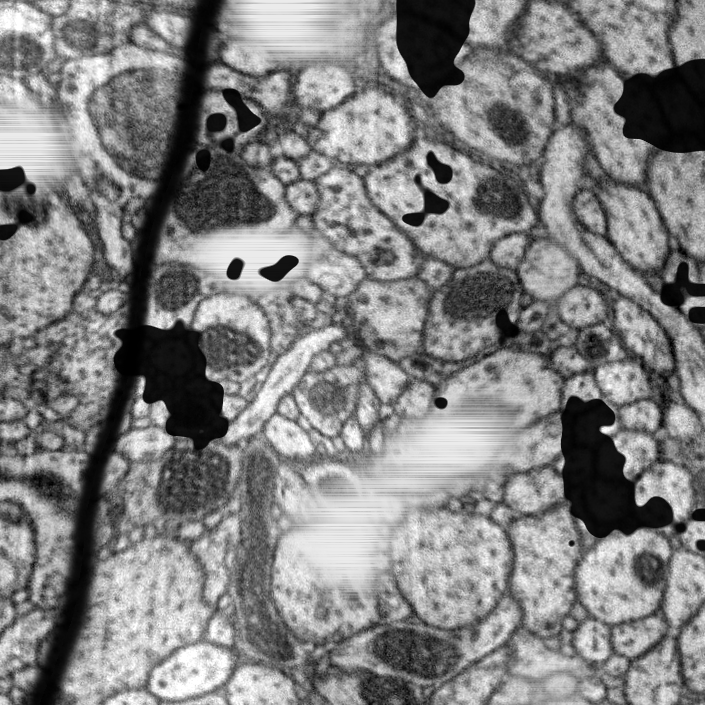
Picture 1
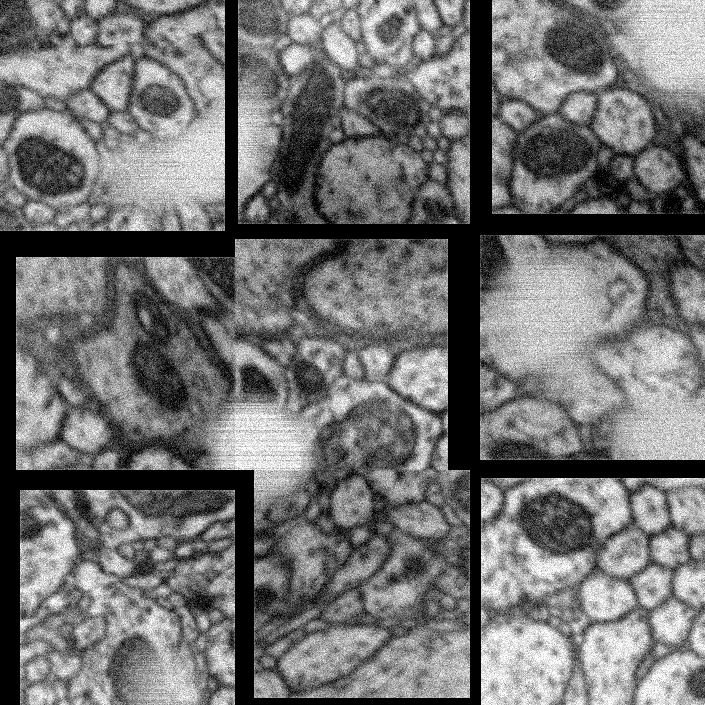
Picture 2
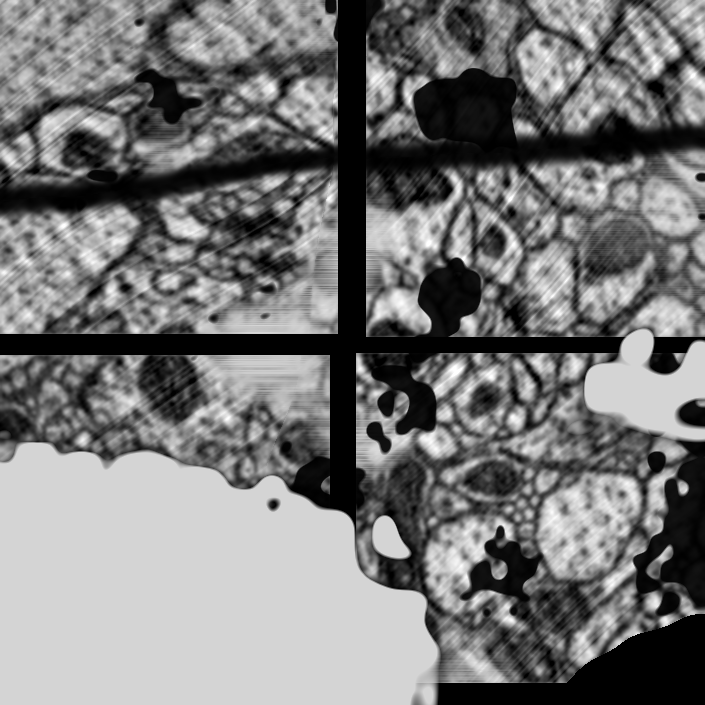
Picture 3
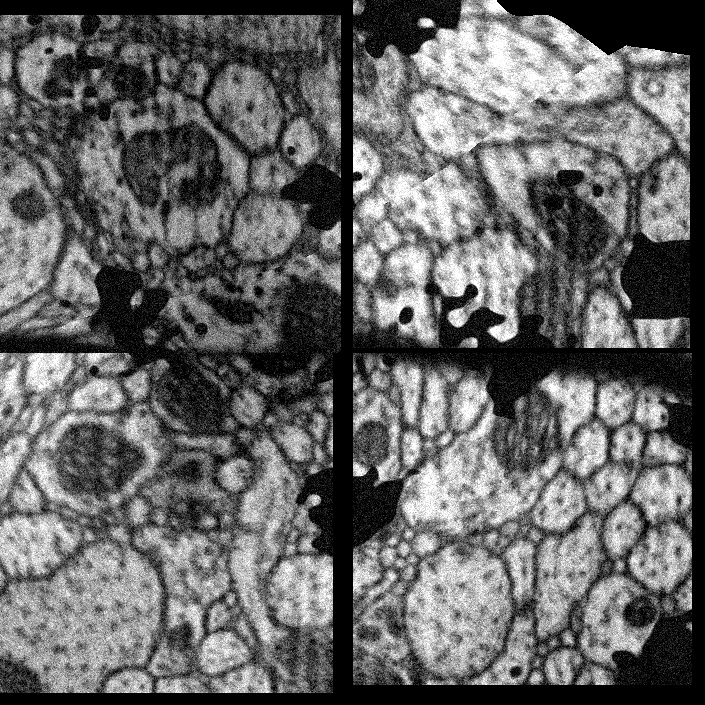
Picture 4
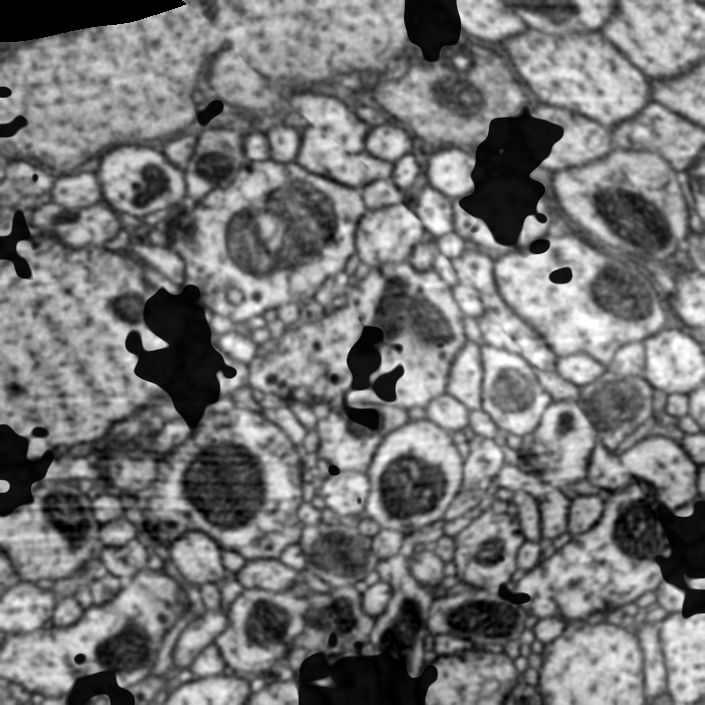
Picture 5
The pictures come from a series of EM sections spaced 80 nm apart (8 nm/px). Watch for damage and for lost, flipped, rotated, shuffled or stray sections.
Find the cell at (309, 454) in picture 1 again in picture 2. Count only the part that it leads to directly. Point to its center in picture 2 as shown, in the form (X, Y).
(341, 49)

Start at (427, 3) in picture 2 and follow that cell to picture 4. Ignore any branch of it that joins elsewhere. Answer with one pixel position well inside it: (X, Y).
(406, 374)

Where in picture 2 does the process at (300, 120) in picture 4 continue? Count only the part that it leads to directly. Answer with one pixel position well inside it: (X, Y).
(84, 432)

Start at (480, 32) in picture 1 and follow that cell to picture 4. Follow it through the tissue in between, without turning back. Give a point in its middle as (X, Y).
(476, 59)

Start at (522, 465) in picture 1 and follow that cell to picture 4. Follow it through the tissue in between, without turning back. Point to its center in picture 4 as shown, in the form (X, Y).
(588, 449)

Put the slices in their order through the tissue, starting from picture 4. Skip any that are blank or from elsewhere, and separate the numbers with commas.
4, 5, 2, 3, 1

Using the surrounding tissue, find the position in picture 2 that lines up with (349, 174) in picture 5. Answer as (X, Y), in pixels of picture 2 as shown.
(428, 396)

